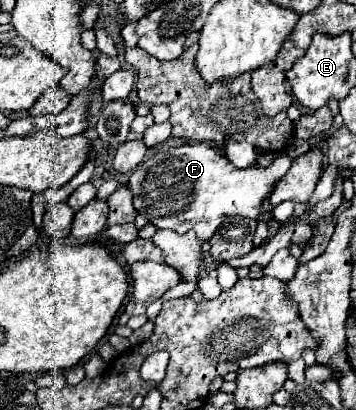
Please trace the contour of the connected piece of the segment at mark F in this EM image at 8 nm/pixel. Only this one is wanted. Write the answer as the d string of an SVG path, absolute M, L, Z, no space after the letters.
M209 143L181 145L159 151L139 163L129 179L129 189L135 193L133 205L137 213L147 217L157 229L173 229L179 235L195 231L197 239L207 243L225 217L241 215L257 219L263 201L287 173L289 165L291 157L287 153L279 153L269 167L253 163L247 169L239 169Z

